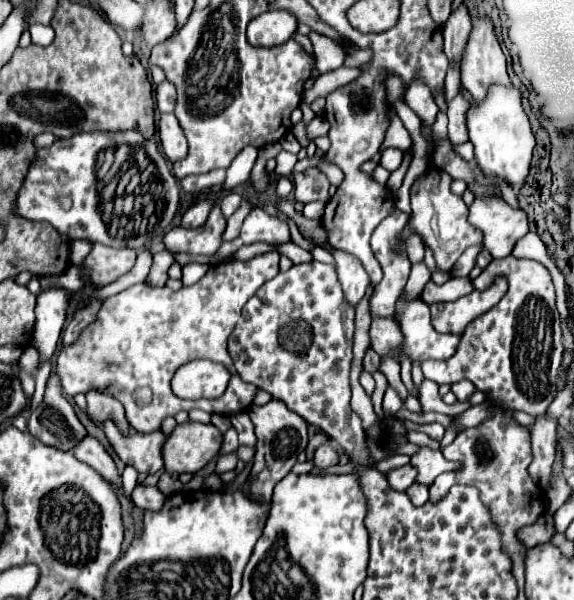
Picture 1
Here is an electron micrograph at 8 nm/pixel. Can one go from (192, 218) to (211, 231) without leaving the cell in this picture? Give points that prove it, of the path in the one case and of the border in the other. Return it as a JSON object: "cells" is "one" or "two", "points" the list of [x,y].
{"cells":"two","points":[[180,226],[184,227],[185,229],[196,229],[197,227],[202,227],[205,224],[205,221],[207,221],[209,213],[213,208],[214,199]]}

